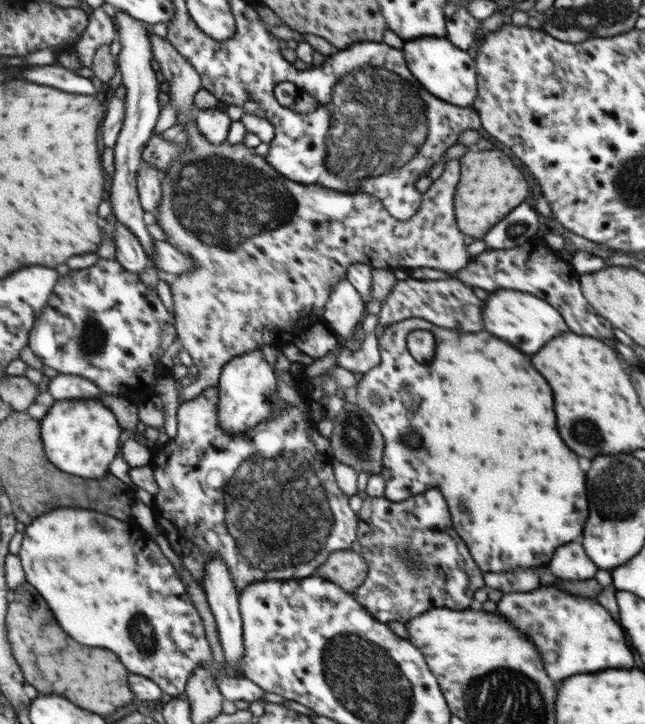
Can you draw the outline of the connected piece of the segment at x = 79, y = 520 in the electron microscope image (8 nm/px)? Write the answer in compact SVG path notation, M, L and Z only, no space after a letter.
M60 507L35 518L26 526L19 558L26 572L27 584L36 586L40 594L48 598L48 606L52 606L52 610L56 610L56 618L60 618L60 626L64 626L76 642L116 650L116 654L124 658L124 666L128 666L128 670L156 682L162 692L173 698L185 692L188 677L192 677L199 664L205 664L205 668L213 672L214 681L225 699L242 699L250 703L260 700L266 691L255 682L232 673L222 675L213 666L212 650L206 640L202 618L185 585L158 544L154 544L154 539L144 536L146 532L142 532L136 523L124 524L120 519L114 520L112 515Z

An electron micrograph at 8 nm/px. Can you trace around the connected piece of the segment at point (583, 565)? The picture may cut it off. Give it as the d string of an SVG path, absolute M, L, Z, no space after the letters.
M572 542L560 546L554 552L548 564L548 572L562 580L588 580L595 578L598 568L584 552L583 545Z

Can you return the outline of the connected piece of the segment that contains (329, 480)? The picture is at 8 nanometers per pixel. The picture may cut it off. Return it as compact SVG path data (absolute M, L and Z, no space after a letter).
M212 386L204 389L196 398L183 402L176 411L178 418L178 432L173 439L154 449L151 457L151 467L154 478L159 486L158 493L148 500L152 507L155 521L163 531L163 535L170 543L176 556L180 557L184 567L188 569L194 579L202 587L202 577L204 577L204 566L211 558L221 558L230 568L230 577L234 580L237 592L241 594L246 586L251 582L264 580L286 580L301 579L312 576L318 568L328 559L332 552L351 549L352 543L357 539L357 514L348 505L348 495L340 491L333 470L334 460L328 453L319 452L314 442L308 435L308 428L316 428L316 423L312 421L310 415L304 417L304 412L300 406L290 404L290 407L282 409L278 415L266 418L248 432L228 433L220 427L218 422L218 387Z

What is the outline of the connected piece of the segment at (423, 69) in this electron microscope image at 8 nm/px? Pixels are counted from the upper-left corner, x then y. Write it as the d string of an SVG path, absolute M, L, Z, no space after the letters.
M422 36L406 41L401 52L410 73L430 94L456 107L473 107L478 94L478 78L472 51L459 50L446 37Z

